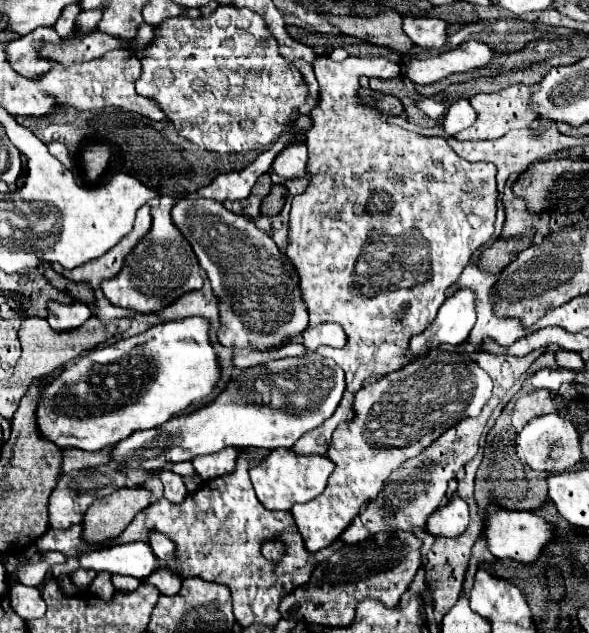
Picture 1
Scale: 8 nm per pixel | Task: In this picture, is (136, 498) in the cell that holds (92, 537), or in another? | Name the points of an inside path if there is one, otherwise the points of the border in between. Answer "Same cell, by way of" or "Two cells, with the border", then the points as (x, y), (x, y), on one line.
Same cell, by way of (105, 512)

